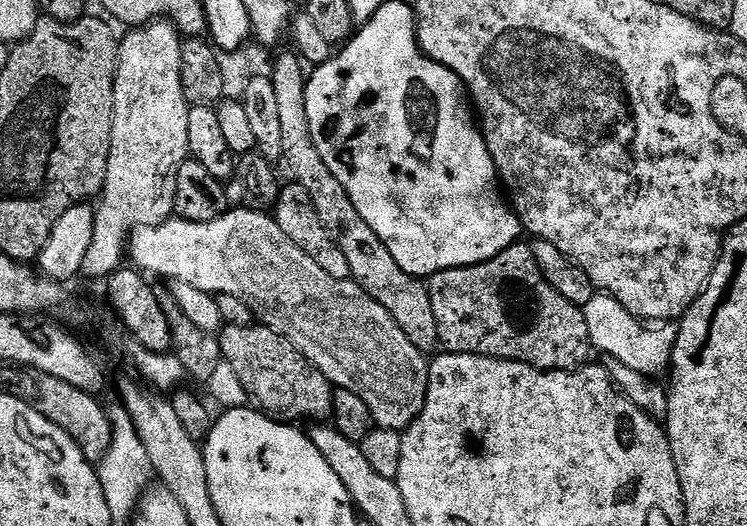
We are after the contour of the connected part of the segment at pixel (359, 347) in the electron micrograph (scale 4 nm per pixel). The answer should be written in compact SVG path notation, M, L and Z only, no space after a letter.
M232 208L217 220L210 222L190 222L179 218L169 218L158 226L142 226L138 230L134 230L130 241L130 252L131 248L133 260L131 260L131 263L149 277L165 276L168 280L174 280L177 285L185 283L194 286L198 290L211 293L216 298L222 295L230 295L233 298L241 299L263 327L274 330L282 338L291 342L316 369L324 373L327 380L336 388L350 390L350 394L358 394L358 398L362 398L362 402L366 402L366 406L370 406L370 414L375 427L403 430L420 416L428 389L429 361L426 359L425 353L420 352L418 346L414 346L414 342L410 342L410 338L406 338L406 334L402 334L398 322L394 322L394 318L390 318L390 314L386 314L385 308L378 306L378 302L374 302L374 298L370 298L370 294L366 294L366 290L362 290L352 280L330 278L330 274L326 274L326 270L322 270L322 266L318 266L318 262L314 262L314 258L310 258L310 254L302 254L302 250L298 250L298 246L294 246L294 242L290 242L290 238L286 238L286 234L282 234L282 230L268 212Z

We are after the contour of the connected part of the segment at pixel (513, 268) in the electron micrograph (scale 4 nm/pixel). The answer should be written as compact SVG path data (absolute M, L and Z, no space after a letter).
M517 242L511 244L509 248L502 250L502 254L498 254L481 264L471 264L465 268L451 268L450 270L436 272L434 275L427 277L426 283L430 306L434 308L434 322L438 324L438 338L440 339L440 344L447 351L474 354L475 356L489 356L490 358L498 358L499 360L517 360L523 364L530 365L532 368L542 368L545 372L571 372L581 367L589 359L590 341L588 339L588 327L586 326L586 318L583 311L576 308L570 302L566 302L566 298L562 298L562 294L558 294L553 290L546 282L546 278L542 278L542 274L538 270L538 264L534 262L531 243Z

